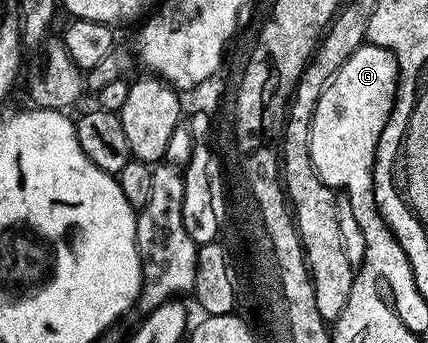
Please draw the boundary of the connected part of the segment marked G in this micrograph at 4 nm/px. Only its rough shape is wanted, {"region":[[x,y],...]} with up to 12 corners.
{"region":[[369,41],[316,101],[312,165],[352,205],[366,263],[410,263],[374,204],[400,72]]}

